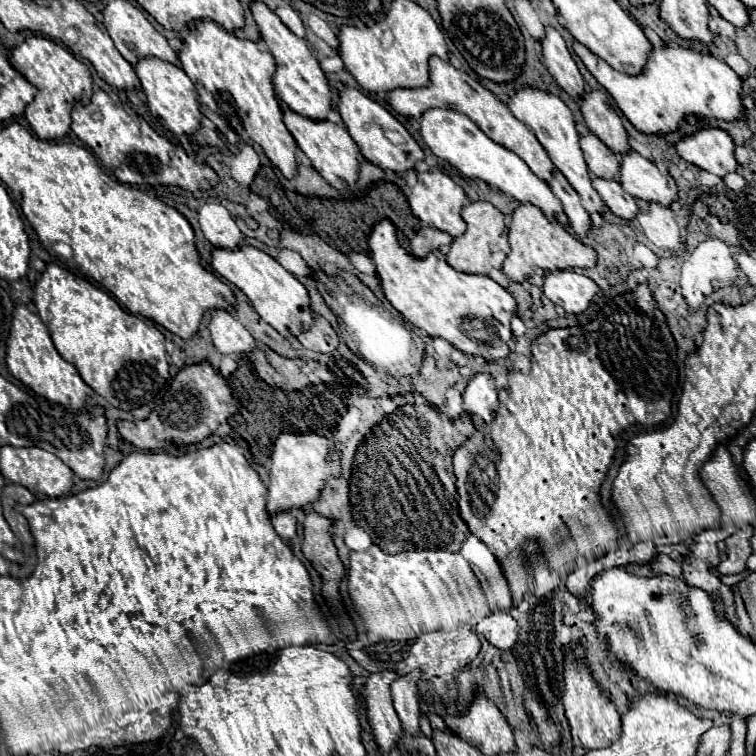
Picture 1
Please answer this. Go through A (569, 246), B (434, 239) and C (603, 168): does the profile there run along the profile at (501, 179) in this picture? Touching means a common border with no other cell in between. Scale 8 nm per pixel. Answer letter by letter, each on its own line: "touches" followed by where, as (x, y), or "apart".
A: touches (539, 209)
B: apart
C: apart

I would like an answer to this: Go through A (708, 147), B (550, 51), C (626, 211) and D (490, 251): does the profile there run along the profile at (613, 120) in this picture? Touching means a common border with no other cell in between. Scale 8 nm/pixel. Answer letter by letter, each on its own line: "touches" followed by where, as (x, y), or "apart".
A: apart
B: touches (582, 95)
C: apart
D: apart

